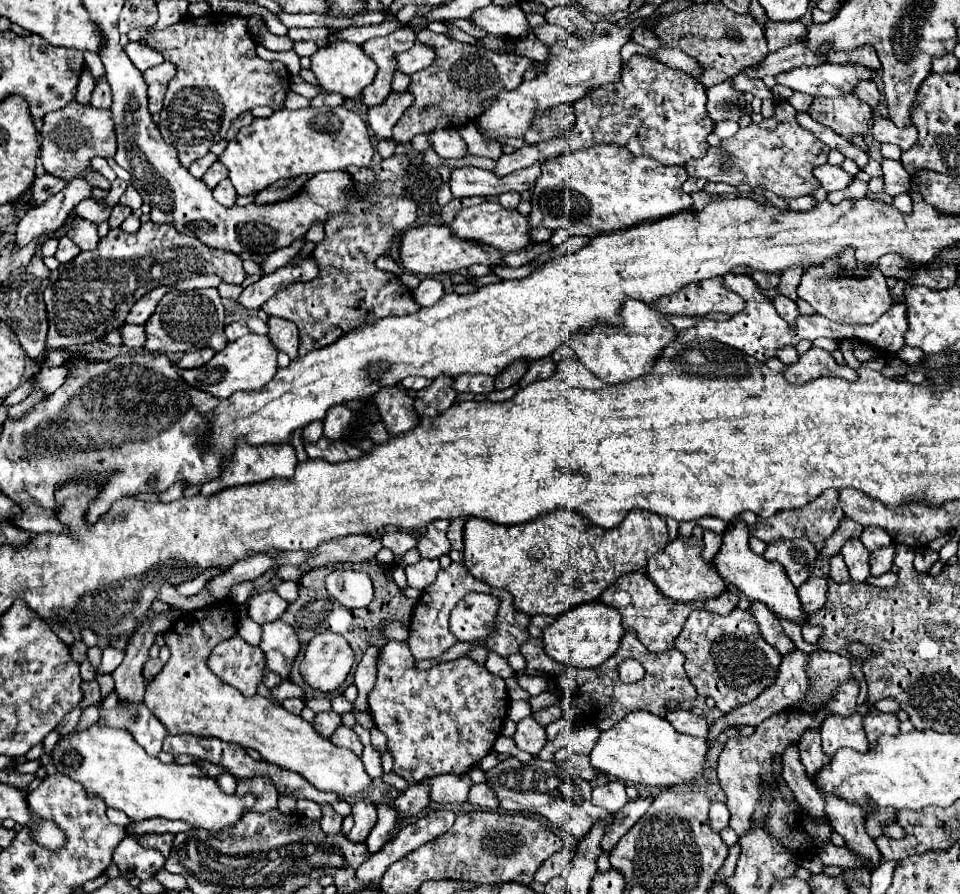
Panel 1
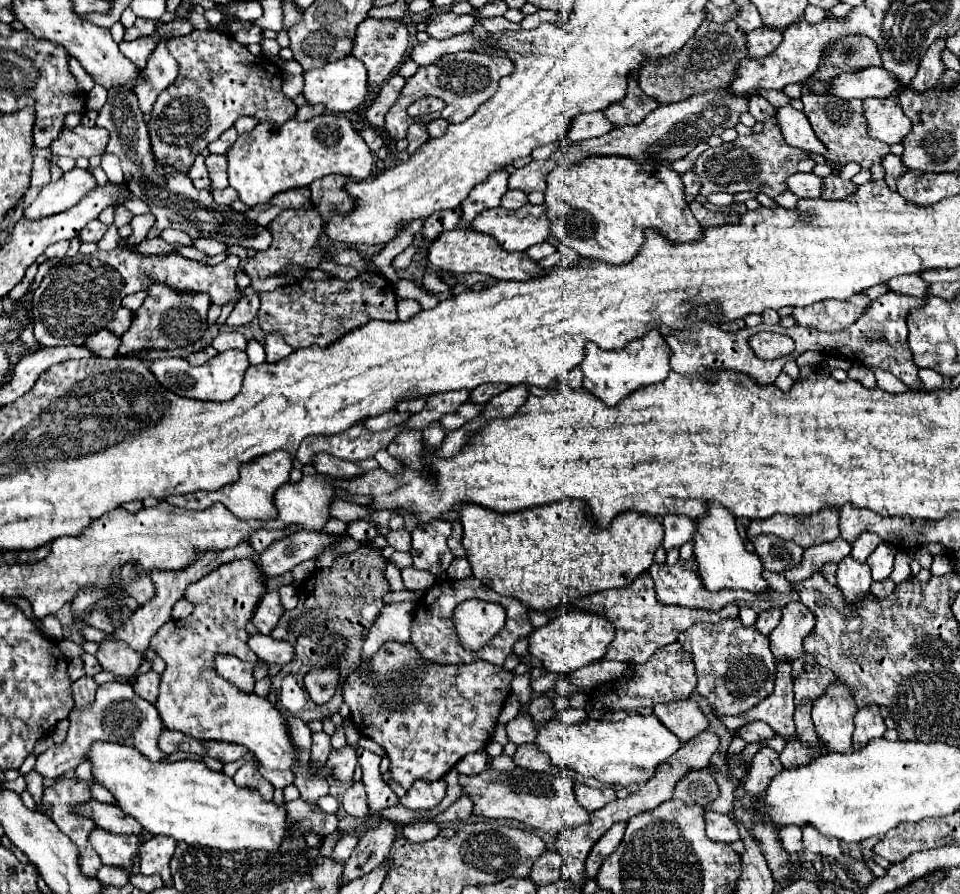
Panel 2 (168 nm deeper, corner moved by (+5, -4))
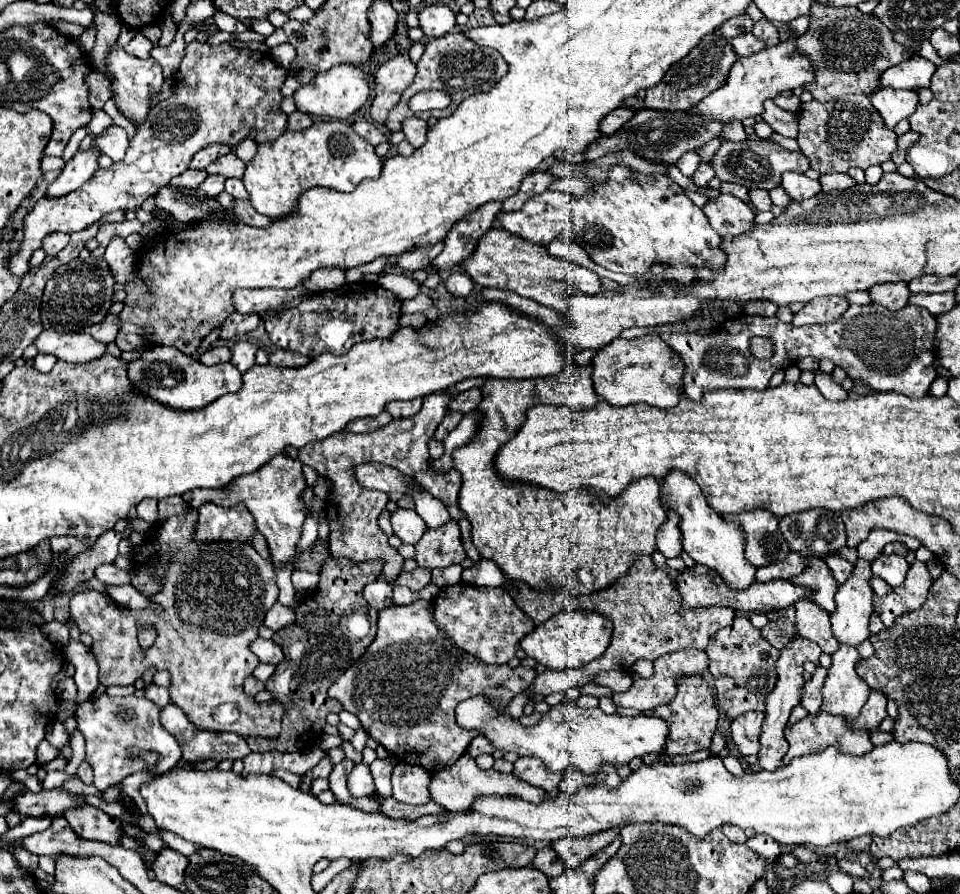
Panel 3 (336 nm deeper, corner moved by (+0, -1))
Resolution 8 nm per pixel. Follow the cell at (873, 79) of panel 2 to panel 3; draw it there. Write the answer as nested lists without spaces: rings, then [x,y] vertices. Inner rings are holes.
[[[911,57],[895,67],[889,67],[879,77],[879,89],[891,87],[891,89],[919,89],[929,87],[931,75],[935,71],[935,65],[927,59]]]

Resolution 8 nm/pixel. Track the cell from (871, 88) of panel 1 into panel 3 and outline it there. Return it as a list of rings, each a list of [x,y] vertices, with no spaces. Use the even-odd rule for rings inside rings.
[[[879,89],[871,95],[871,103],[883,117],[887,129],[893,129],[901,119],[907,119],[915,111],[919,99],[915,91]]]

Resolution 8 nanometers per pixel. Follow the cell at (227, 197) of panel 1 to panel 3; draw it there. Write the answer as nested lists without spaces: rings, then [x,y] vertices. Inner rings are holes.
[[[227,179],[225,181],[225,193],[229,193],[235,199],[247,199],[247,189],[241,179]]]

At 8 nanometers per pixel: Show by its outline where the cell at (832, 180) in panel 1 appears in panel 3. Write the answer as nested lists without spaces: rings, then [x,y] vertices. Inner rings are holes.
[[[783,173],[783,181],[781,181],[783,189],[787,189],[787,193],[791,195],[791,199],[811,199],[821,191],[821,183],[815,179],[809,179],[803,173]]]

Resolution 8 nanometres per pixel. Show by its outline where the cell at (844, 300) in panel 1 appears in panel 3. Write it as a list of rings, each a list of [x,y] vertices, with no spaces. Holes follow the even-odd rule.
[[[819,297],[803,305],[803,309],[795,315],[795,325],[823,325],[837,321],[849,309],[849,301],[845,297]]]

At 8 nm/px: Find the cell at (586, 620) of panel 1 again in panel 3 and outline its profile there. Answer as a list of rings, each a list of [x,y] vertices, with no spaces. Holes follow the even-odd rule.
[[[571,611],[571,613],[559,613],[551,617],[549,621],[537,625],[527,637],[521,641],[521,649],[527,653],[527,657],[535,659],[537,663],[549,667],[549,669],[573,669],[583,667],[591,663],[593,659],[601,657],[603,651],[609,647],[613,633],[613,625],[607,617],[593,613],[593,611]]]

